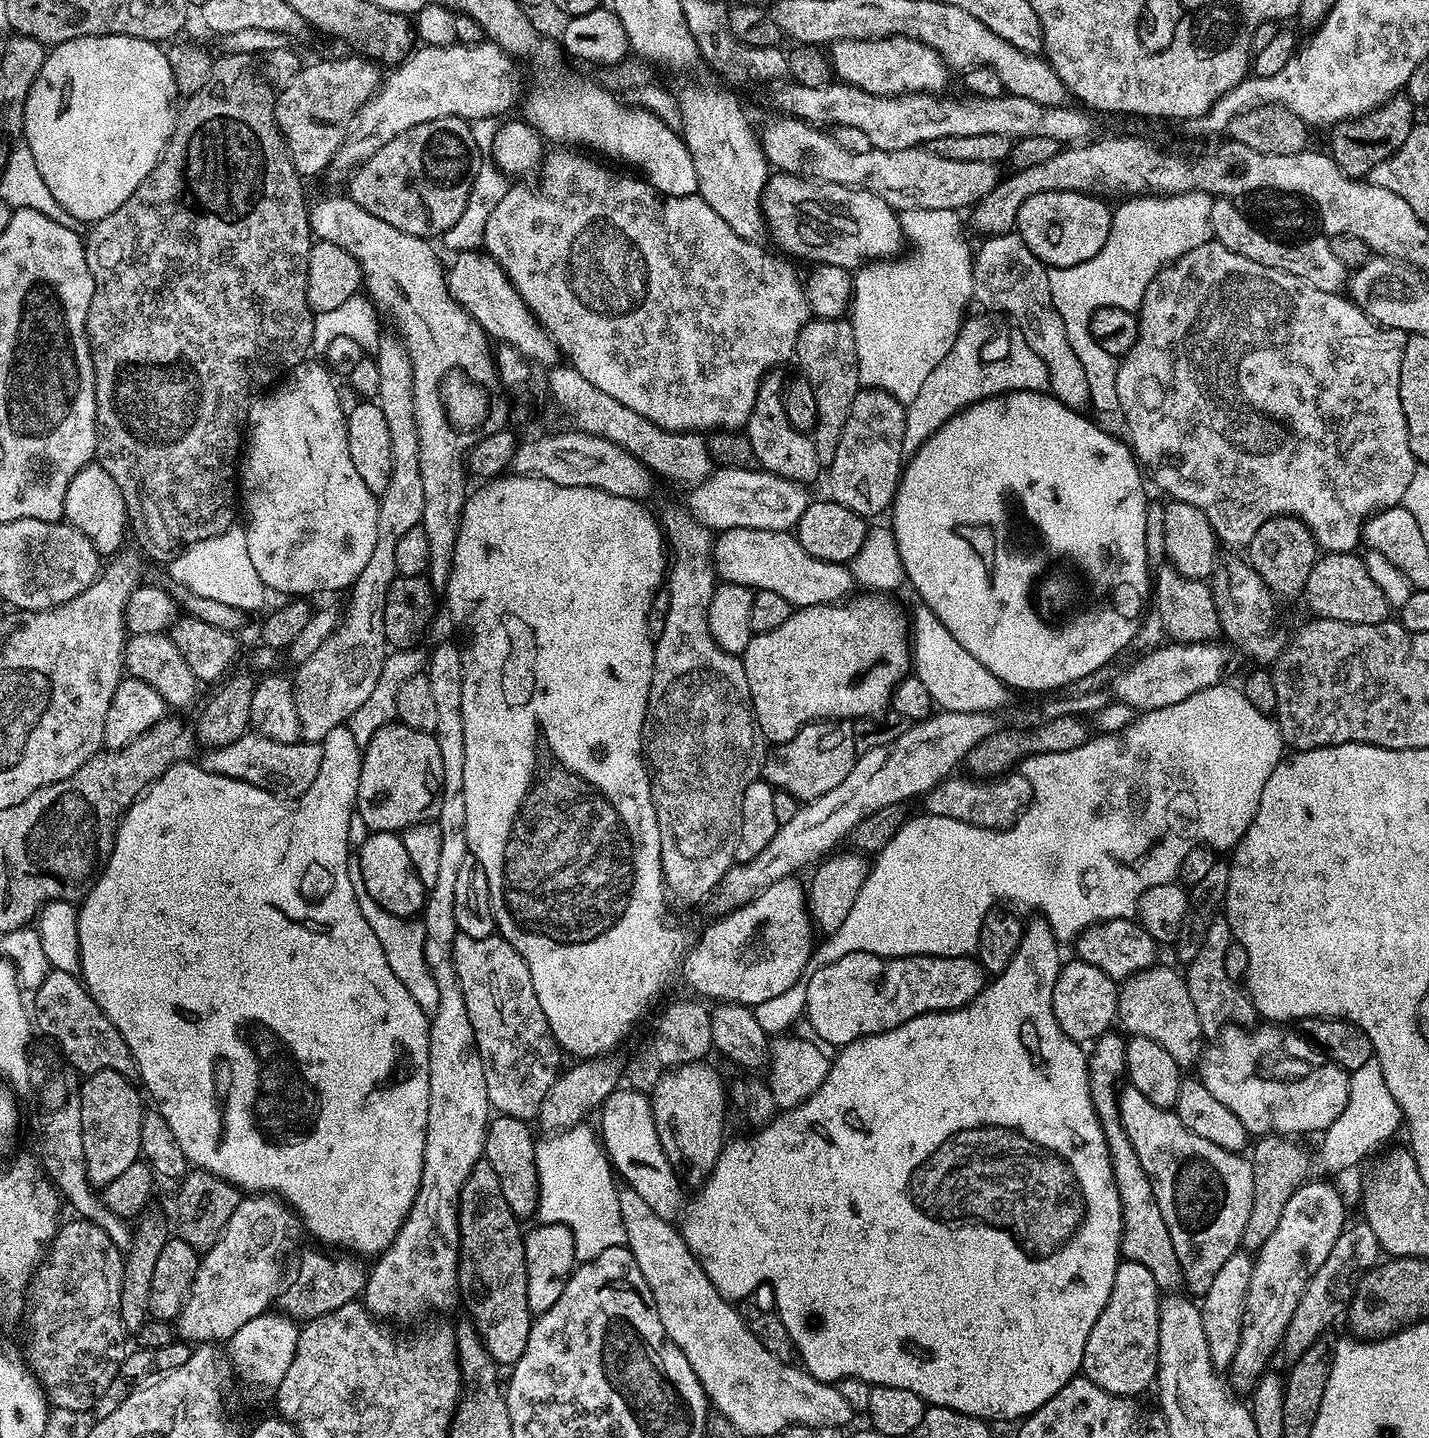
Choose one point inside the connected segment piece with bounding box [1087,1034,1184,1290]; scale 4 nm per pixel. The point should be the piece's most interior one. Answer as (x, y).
(1145, 1239)

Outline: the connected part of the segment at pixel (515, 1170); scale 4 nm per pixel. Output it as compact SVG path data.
M493 1115L488 1121L488 1133L484 1143L483 1159L494 1166L498 1174L498 1183L506 1197L506 1206L516 1215L517 1220L535 1217L536 1207L540 1205L540 1173L538 1171L538 1151L536 1140L532 1137L529 1121L519 1120L513 1116Z

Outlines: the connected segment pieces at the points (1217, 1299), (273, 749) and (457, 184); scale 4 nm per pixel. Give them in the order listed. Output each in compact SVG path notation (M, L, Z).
M1237 1250L1230 1254L1230 1258L1226 1258L1222 1265L1222 1270L1214 1274L1214 1282L1210 1282L1210 1290L1206 1290L1199 1305L1202 1330L1206 1330L1206 1346L1210 1346L1210 1362L1214 1362L1218 1370L1231 1369L1234 1354L1238 1351L1238 1338L1242 1338L1242 1318L1246 1292L1250 1290L1253 1263L1253 1257L1247 1251Z
M245 734L238 738L238 742L230 742L230 746L213 748L203 753L205 756L198 760L201 768L214 774L222 774L226 778L241 780L247 784L258 786L262 790L271 792L273 796L291 798L301 796L310 786L314 786L314 778L318 778L318 770L322 766L322 746L320 743L297 742L287 744L286 742L274 742L270 738L259 734Z
M457 116L434 118L430 122L410 126L410 130L398 134L398 138L390 138L390 142L386 142L386 146L382 146L382 150L378 150L369 160L357 164L351 173L351 176L353 175L352 181L349 182L346 192L354 202L358 202L358 206L362 206L362 210L374 214L374 218L382 218L382 222L390 222L390 226L394 226L406 234L414 234L425 238L433 238L432 236L440 238L443 237L446 230L450 230L450 226L454 226L454 222L458 222L458 218L462 218L462 210L466 210L466 202L468 197L472 195L472 182L478 171L478 163L476 164L475 158L472 157L472 152L474 153L474 145L469 121L462 120Z

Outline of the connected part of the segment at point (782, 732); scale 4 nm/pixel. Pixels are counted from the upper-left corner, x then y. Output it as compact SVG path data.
M860 600L857 604L848 604L852 602L837 602L835 604L819 604L809 608L798 608L793 611L782 626L776 627L769 632L757 632L753 635L751 642L746 646L742 654L744 669L746 670L746 682L750 686L750 698L752 699L752 708L756 712L756 725L760 728L760 735L769 745L781 744L798 730L802 730L806 724L815 724L817 720L847 720L853 718L872 718L877 714L883 713L889 707L892 699L892 689L909 675L910 665L912 663L912 654L910 651L910 628L906 623L906 616L903 616L896 608L887 608L880 600Z

